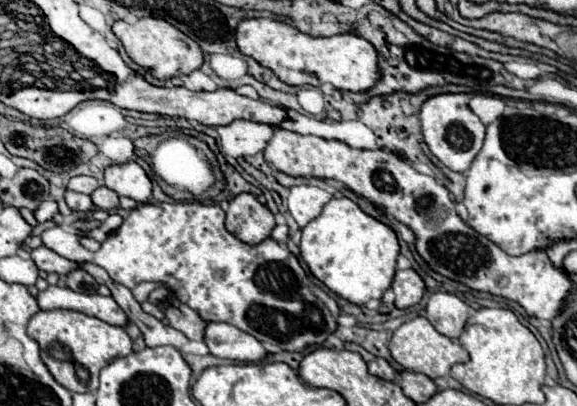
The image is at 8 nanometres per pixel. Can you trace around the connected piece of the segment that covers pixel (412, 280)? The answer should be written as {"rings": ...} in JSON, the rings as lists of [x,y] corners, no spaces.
{"rings":[[[397,270],[393,280],[393,292],[395,292],[395,306],[397,308],[409,308],[417,304],[425,294],[425,282],[423,278],[413,270]]]}

